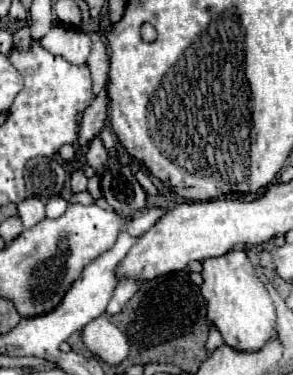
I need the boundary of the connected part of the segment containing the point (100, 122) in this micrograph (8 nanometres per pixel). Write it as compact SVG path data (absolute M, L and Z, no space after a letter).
M110 81L104 83L102 91L96 95L92 105L82 115L80 137L78 137L80 145L86 145L106 125L106 111L108 111L108 103L110 103L110 99L108 99L108 85L110 85Z

